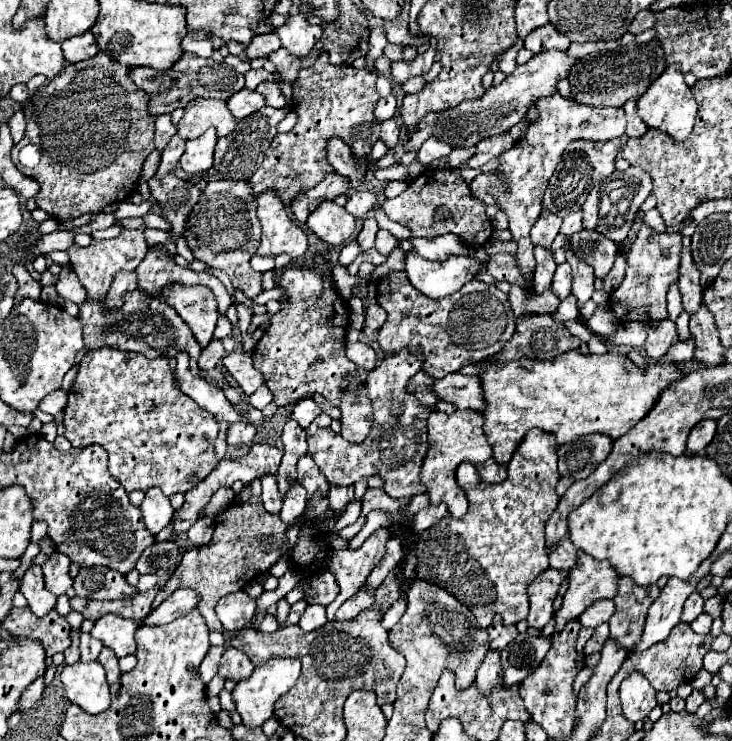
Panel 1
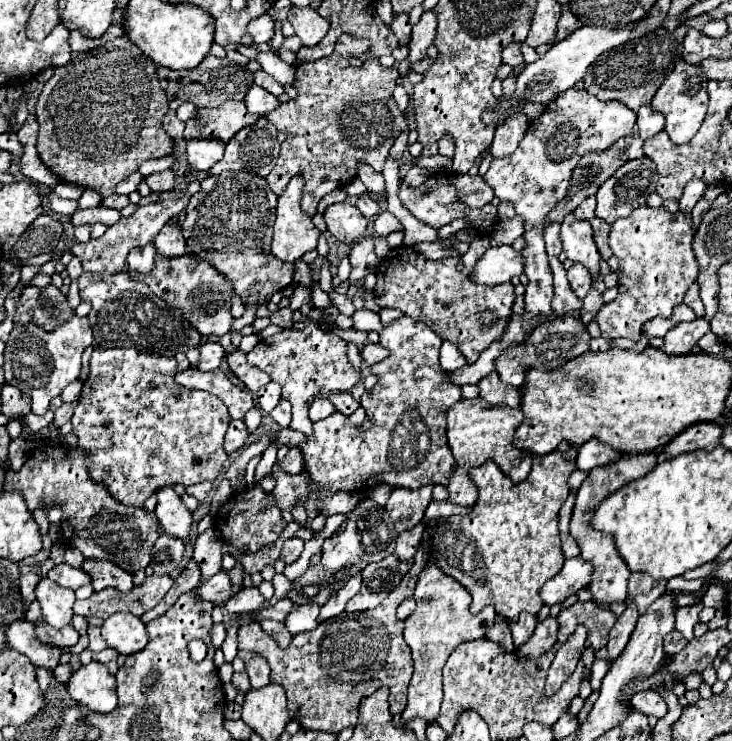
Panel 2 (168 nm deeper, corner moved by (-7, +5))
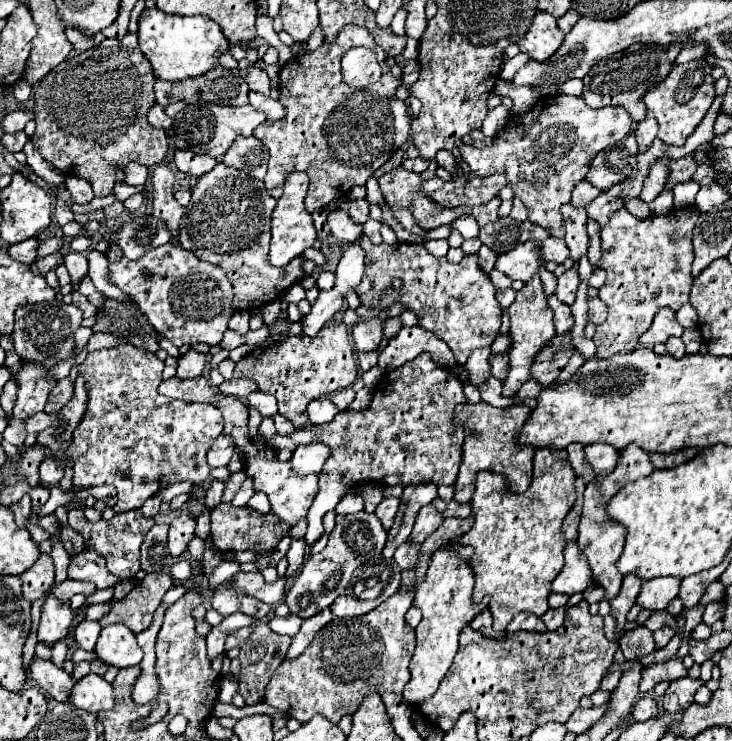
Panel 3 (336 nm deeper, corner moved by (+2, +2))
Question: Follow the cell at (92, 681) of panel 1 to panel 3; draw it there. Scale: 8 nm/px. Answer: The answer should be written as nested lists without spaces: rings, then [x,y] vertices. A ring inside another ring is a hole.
[[[87,675],[81,681],[75,683],[69,703],[77,709],[85,709],[89,713],[101,713],[107,709],[113,709],[115,695],[113,687],[101,677],[101,675]]]

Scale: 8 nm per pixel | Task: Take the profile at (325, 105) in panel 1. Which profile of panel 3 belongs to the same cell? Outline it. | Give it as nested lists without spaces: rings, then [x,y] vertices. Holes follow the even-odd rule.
[[[345,25],[333,43],[289,59],[279,71],[279,101],[287,113],[283,119],[265,121],[253,131],[269,149],[267,175],[263,179],[267,193],[279,199],[285,177],[293,171],[303,171],[311,179],[307,209],[313,213],[331,201],[343,199],[351,187],[365,185],[409,137],[411,117],[407,105],[395,95],[401,83],[403,77],[393,77],[387,65],[387,53],[359,25]],[[357,45],[373,49],[383,67],[383,77],[365,89],[349,87],[341,75],[341,57]]]

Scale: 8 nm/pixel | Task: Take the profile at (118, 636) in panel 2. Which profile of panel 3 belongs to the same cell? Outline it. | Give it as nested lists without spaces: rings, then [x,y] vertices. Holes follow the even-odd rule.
[[[107,625],[95,645],[97,659],[113,667],[133,667],[143,659],[143,651],[135,641],[135,635],[125,625]]]

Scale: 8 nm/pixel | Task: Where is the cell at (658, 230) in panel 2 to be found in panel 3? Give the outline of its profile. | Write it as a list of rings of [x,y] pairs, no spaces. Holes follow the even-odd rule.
[[[623,207],[621,211],[615,211],[609,223],[601,229],[603,257],[597,267],[607,273],[607,283],[599,289],[599,299],[609,307],[609,317],[605,323],[597,325],[593,337],[597,345],[595,357],[607,359],[617,353],[633,351],[661,307],[679,311],[679,307],[689,301],[693,285],[691,241],[697,219],[697,207],[673,209],[669,215],[651,215],[647,219],[637,219]]]

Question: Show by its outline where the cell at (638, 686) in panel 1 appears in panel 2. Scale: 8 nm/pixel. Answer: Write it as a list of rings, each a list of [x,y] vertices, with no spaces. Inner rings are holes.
[[[644,690],[644,692],[636,692],[630,700],[630,704],[644,712],[646,716],[656,716],[656,718],[662,718],[666,714],[666,702],[662,698],[662,694],[658,690]]]

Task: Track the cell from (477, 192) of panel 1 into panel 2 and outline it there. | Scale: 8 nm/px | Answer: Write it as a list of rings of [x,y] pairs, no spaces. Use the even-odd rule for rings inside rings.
[[[454,174],[452,182],[458,188],[458,198],[464,204],[468,204],[470,208],[482,208],[484,204],[488,204],[494,198],[492,188],[486,184],[486,180],[480,174],[476,174],[476,176]]]

